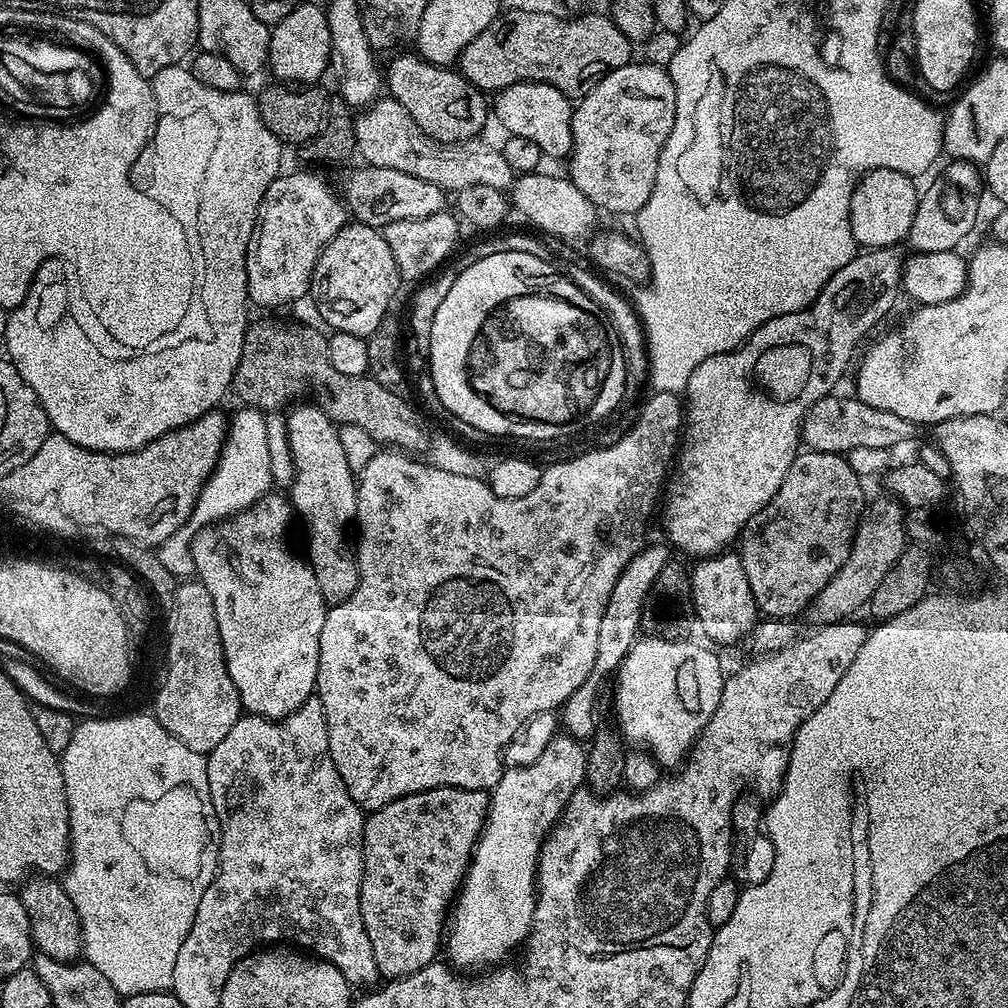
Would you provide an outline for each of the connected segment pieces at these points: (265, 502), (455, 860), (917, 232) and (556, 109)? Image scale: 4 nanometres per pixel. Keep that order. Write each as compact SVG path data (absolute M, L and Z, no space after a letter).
M269 494L262 497L257 504L246 510L235 512L225 520L205 524L192 538L192 567L195 579L206 586L210 594L210 602L214 602L214 614L218 618L220 645L224 648L224 661L228 667L230 678L240 695L240 707L245 713L253 716L265 716L267 720L280 720L304 705L309 696L316 692L316 675L318 674L318 634L322 634L322 622L326 618L329 605L322 598L322 590L318 590L318 578L314 578L314 570L303 555L300 556L288 545L288 523L294 520L294 509L289 497Z
M431 788L421 792L411 792L386 806L375 809L364 821L364 873L360 883L360 909L362 922L366 926L366 934L370 938L370 946L374 950L374 962L378 962L381 977L399 978L409 976L422 970L427 964L437 959L436 951L441 951L442 937L446 932L446 913L451 909L468 873L468 866L480 840L480 833L484 831L484 821L488 818L489 793L484 790L470 790L469 788Z
M952 160L928 184L928 189L919 193L920 201L914 214L914 222L908 231L907 247L917 252L950 252L959 249L960 243L972 232L976 224L976 215L980 212L980 188L982 192L982 172L977 165L969 164L966 160Z
M520 80L500 89L494 96L494 116L500 119L505 133L530 138L530 142L534 142L534 146L538 146L545 157L567 157L571 153L573 107L573 101L564 96L562 90L533 80Z

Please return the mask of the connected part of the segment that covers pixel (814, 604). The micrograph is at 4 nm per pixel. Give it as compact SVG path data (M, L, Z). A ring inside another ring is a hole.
M888 494L873 504L871 501L864 509L860 525L856 527L856 536L852 540L852 549L846 562L836 571L834 578L822 586L822 590L806 609L806 616L813 620L813 625L838 624L855 617L855 612L859 608L861 611L874 590L878 590L878 582L882 582L882 578L886 578L886 574L898 562L909 540L905 505Z

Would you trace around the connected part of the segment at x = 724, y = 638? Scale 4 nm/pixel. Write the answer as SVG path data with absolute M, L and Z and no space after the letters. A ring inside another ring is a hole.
M725 550L715 556L699 561L696 569L691 569L692 601L696 607L696 620L704 627L704 632L720 644L740 641L758 623L756 599L750 590L746 570L735 551Z

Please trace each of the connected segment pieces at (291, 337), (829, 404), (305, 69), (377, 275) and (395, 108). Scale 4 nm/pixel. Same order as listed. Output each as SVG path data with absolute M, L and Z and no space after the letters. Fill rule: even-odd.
M260 320L249 323L248 333L242 346L242 358L238 362L238 370L234 370L231 391L241 401L241 405L249 408L258 408L265 413L272 414L275 408L287 409L297 402L303 401L308 391L312 391L315 403L327 412L328 417L336 421L337 425L360 427L371 438L382 446L393 446L400 450L415 452L420 450L427 453L430 444L430 435L424 429L422 421L416 417L414 409L408 405L409 401L403 396L386 390L371 376L351 376L350 374L338 374L334 366L330 366L330 358L326 354L328 336L312 328L308 336L296 324L283 324L280 320Z
M840 395L823 396L807 409L801 424L801 441L807 449L841 454L847 454L854 448L894 450L896 446L910 441L912 436L920 432L916 424L898 417L898 414L878 410L865 399L856 396L848 398Z
M301 2L297 8L290 10L282 22L271 25L270 46L268 47L267 71L272 71L277 81L283 82L288 86L312 86L317 83L320 75L327 73L332 59L332 39L330 38L330 22L328 13L323 7L316 4Z
M349 222L322 250L314 266L310 300L316 303L317 314L329 324L329 329L367 338L385 323L384 315L396 296L399 284L402 284L402 277L396 269L394 254L390 254L390 246L386 246L383 231L359 222Z
M377 98L355 117L354 131L356 133L356 152L361 156L365 165L374 168L393 168L402 170L402 174L414 174L414 178L422 178L426 182L434 182L441 186L452 183L453 193L466 190L466 186L494 186L501 190L511 189L514 173L510 162L506 162L503 151L492 144L487 144L484 138L458 142L457 144L440 144L431 140L424 131L398 106L391 98Z

